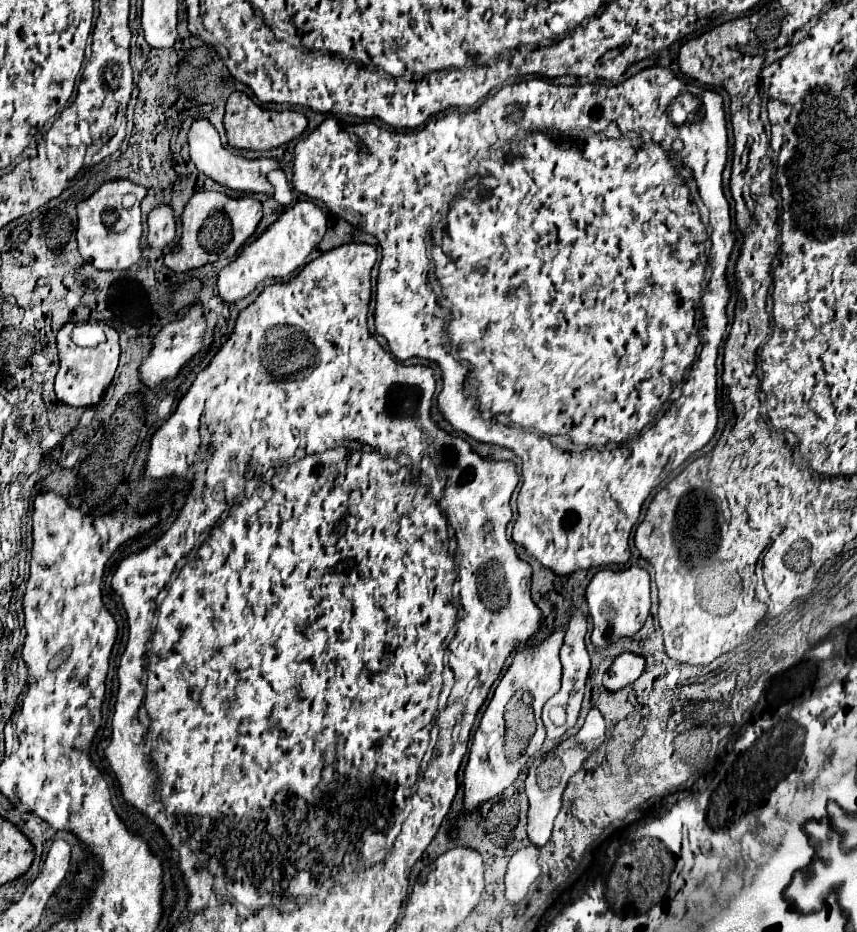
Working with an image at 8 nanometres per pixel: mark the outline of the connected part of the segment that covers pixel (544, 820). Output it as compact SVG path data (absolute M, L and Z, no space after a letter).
M593 708L587 714L587 720L583 724L583 728L575 736L569 736L557 748L539 754L533 760L533 764L529 766L529 776L525 780L525 790L527 790L527 796L529 796L527 834L529 834L529 840L537 848L545 846L549 842L549 838L551 838L553 820L555 820L555 816L557 816L557 812L561 808L561 796L563 796L563 790L565 790L569 778L583 766L583 762L591 756L591 752L595 752L603 744L603 740L605 740L605 722L603 722L601 712L597 708Z

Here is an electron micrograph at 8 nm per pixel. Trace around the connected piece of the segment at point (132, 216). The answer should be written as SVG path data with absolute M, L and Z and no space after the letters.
M113 180L113 182L105 182L91 198L77 204L77 218L79 218L77 244L79 244L81 256L87 264L91 264L97 270L127 270L141 258L143 226L141 226L139 204L145 194L147 194L147 190L143 186L137 186L129 180Z

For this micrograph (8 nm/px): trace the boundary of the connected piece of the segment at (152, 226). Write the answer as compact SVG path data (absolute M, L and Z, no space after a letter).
M169 204L153 206L149 212L149 244L151 247L163 248L172 242L177 234L173 208Z

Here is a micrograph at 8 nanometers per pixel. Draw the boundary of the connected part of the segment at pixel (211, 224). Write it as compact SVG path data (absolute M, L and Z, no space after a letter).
M197 192L183 210L181 240L173 254L165 254L165 266L181 274L223 258L233 258L255 234L261 216L261 202L255 198L229 198L223 192Z

